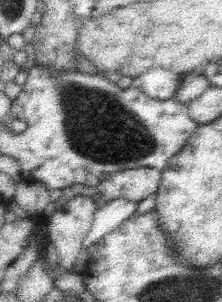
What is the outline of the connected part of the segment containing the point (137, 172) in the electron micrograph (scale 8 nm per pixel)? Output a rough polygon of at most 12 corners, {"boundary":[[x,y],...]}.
{"boundary":[[125,169],[96,189],[108,202],[139,202],[157,191],[161,171]]}

